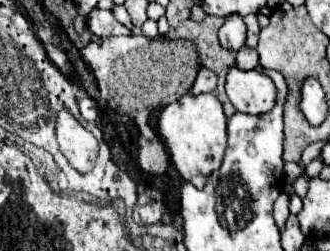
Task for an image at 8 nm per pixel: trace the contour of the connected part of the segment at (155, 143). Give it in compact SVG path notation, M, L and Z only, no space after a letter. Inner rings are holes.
M132 33L128 37L104 37L104 41L90 43L80 51L82 59L92 67L102 99L118 113L128 115L140 127L138 161L146 173L162 175L168 169L168 155L158 133L148 125L154 109L176 101L186 95L200 71L198 47L192 39L170 39L156 37L148 39L142 33Z

